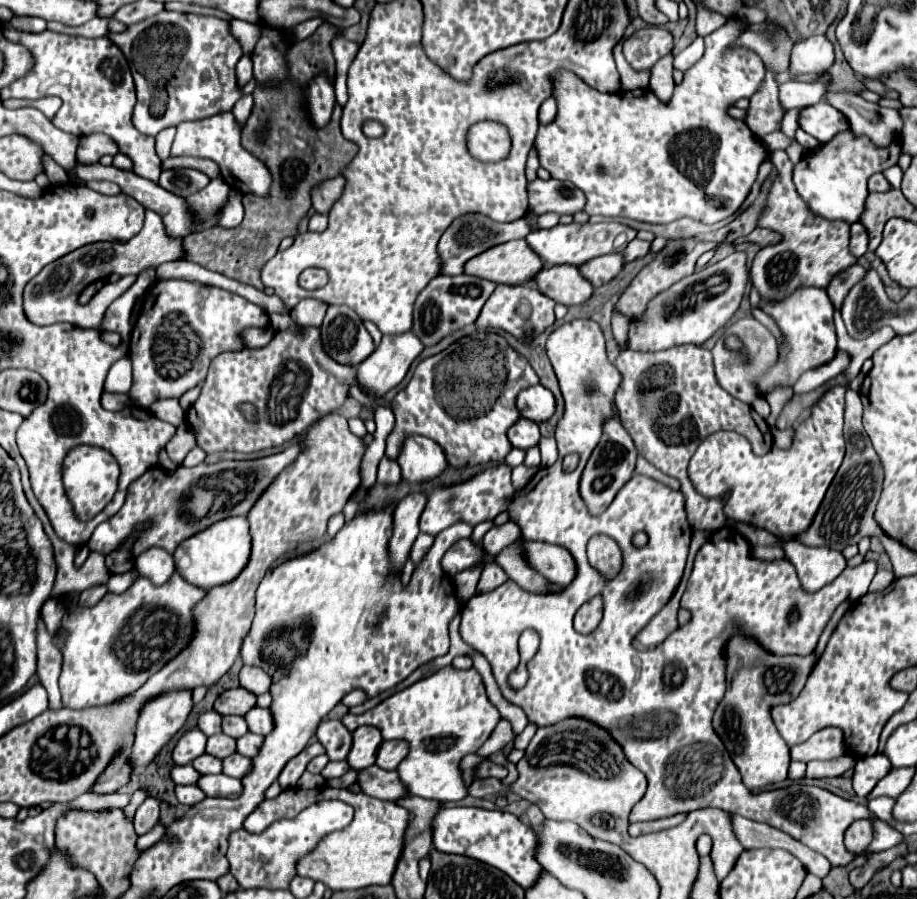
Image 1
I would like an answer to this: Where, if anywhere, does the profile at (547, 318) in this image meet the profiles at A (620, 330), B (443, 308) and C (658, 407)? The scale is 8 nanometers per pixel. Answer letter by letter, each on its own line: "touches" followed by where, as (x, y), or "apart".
A: apart
B: touches (484, 304)
C: apart

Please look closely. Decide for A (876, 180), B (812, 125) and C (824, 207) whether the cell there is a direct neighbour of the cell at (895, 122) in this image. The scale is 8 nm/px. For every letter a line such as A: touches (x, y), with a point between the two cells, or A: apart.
A: apart
B: touches (839, 110)
C: touches (869, 138)

